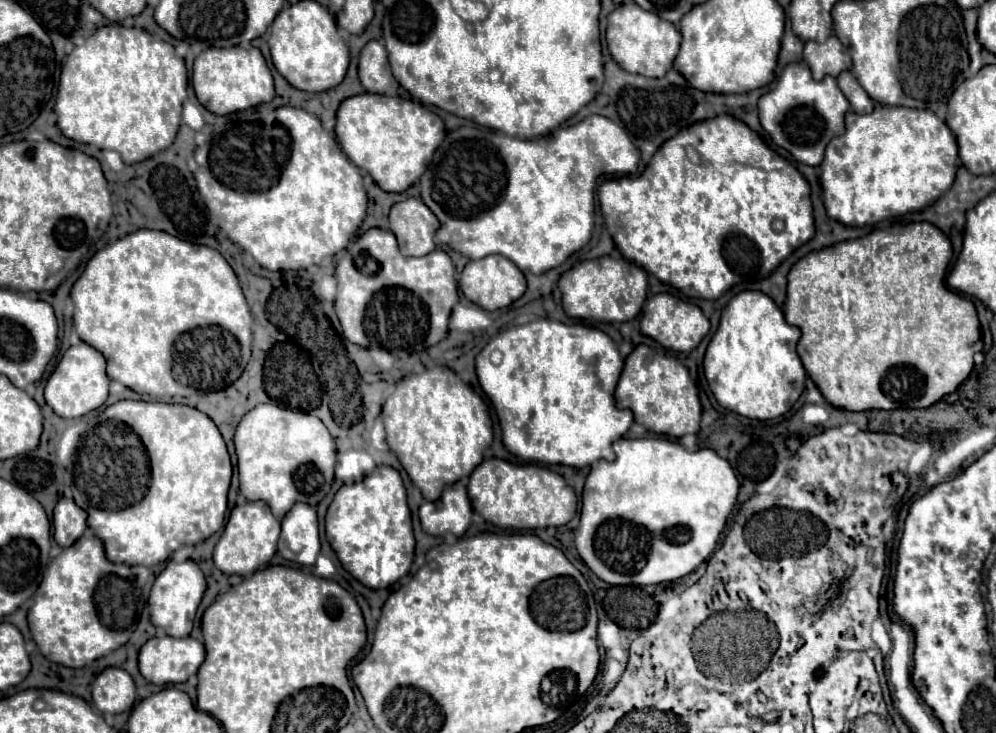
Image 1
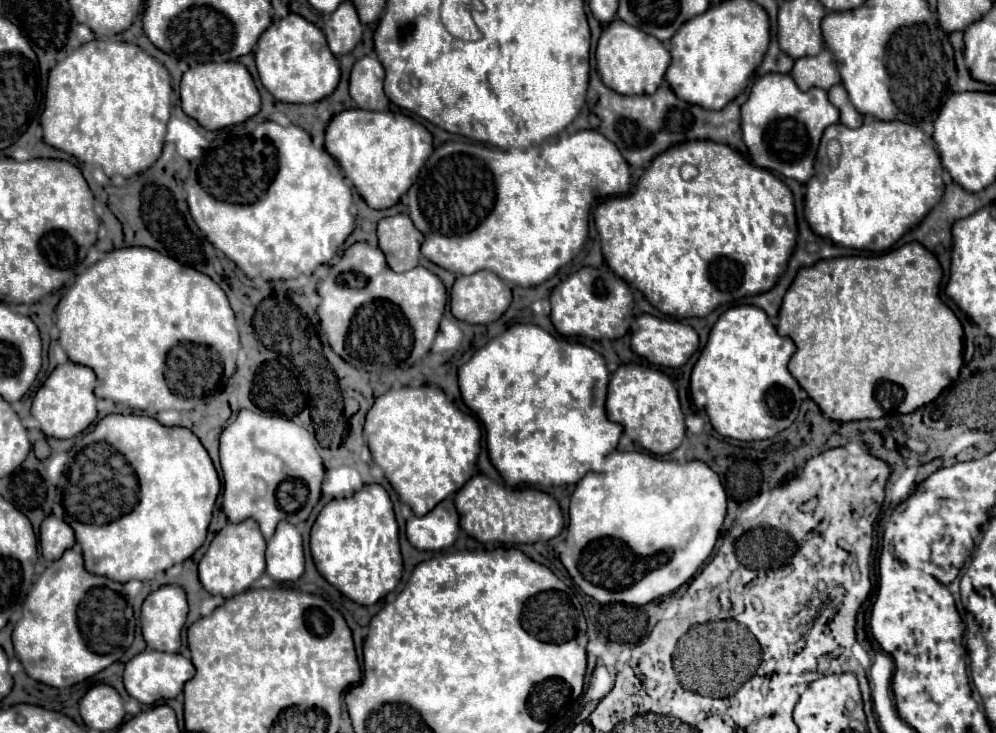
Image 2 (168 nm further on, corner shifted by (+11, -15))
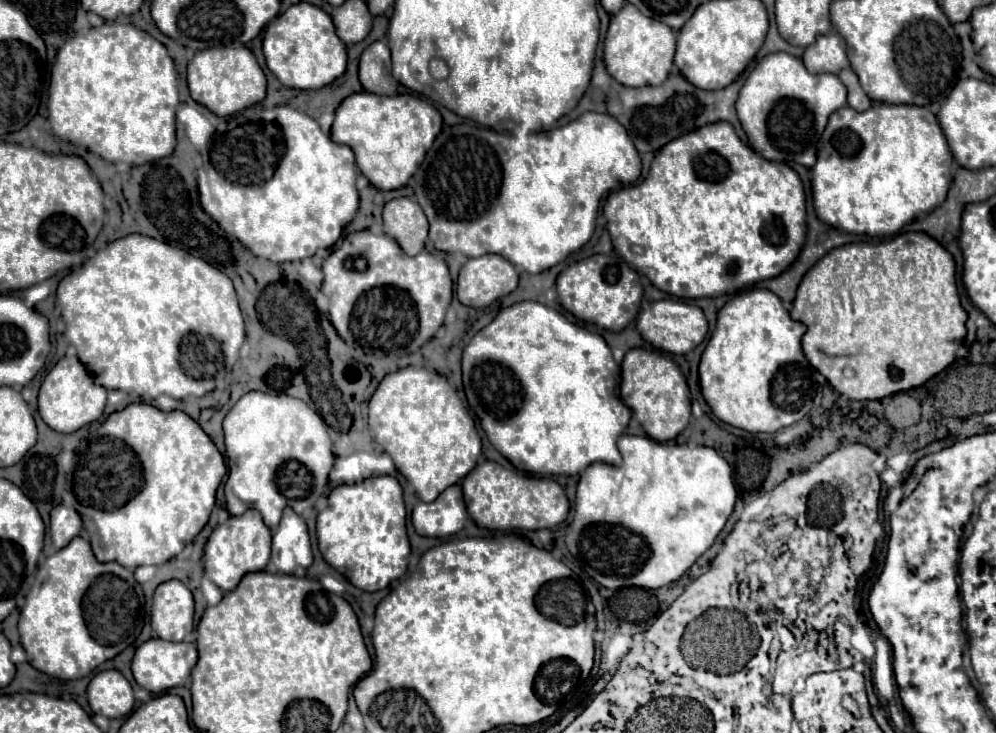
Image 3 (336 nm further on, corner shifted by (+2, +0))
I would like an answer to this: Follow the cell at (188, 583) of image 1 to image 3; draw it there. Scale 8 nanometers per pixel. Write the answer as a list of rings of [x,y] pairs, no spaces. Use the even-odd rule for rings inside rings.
[[[171,579],[155,589],[151,627],[167,641],[183,641],[193,629],[193,595],[185,583]]]

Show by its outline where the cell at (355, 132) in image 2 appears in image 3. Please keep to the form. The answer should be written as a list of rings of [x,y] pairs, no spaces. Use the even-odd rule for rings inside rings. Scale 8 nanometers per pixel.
[[[353,93],[335,111],[331,139],[349,145],[359,171],[381,191],[403,187],[417,171],[435,137],[441,131],[439,111],[415,95],[383,97],[375,93]]]

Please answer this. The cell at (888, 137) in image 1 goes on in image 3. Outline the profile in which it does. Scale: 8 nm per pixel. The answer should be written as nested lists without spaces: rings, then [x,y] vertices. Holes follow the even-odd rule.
[[[876,102],[873,117],[865,117],[865,113],[869,109],[859,113],[843,107],[829,117],[819,139],[817,163],[811,169],[813,205],[817,217],[831,227],[857,235],[889,237],[919,213],[927,213],[945,201],[953,155],[937,117],[927,107]]]

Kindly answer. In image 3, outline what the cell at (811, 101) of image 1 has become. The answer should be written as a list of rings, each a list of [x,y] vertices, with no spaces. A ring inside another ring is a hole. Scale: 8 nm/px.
[[[771,53],[747,77],[737,99],[737,115],[749,145],[765,159],[801,163],[813,167],[817,161],[817,141],[833,111],[847,105],[847,89],[837,75],[813,75],[799,57]]]

